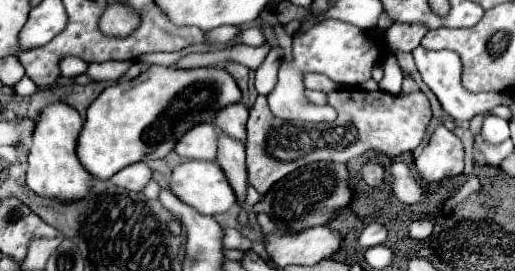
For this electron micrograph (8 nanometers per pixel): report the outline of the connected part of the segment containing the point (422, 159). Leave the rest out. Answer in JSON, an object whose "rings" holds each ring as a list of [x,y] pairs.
{"rings":[[[440,123],[432,133],[428,145],[418,155],[416,167],[422,179],[428,183],[460,175],[464,169],[462,141]]]}

